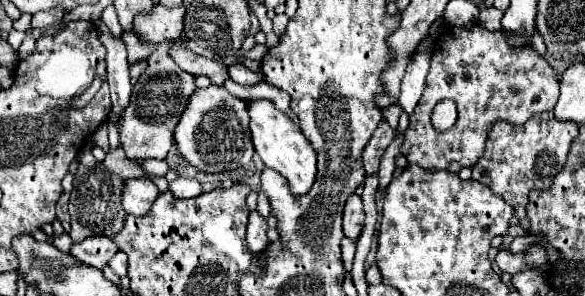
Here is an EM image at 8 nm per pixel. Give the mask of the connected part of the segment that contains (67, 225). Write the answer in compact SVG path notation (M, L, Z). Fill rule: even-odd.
M63 193L56 205L56 217L61 222L66 233L71 230L71 217L68 213L69 198L70 193Z

